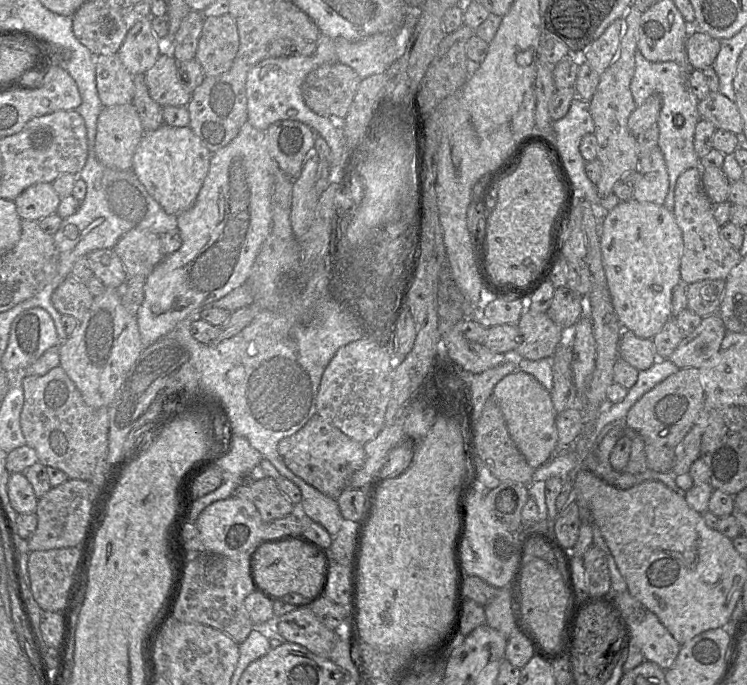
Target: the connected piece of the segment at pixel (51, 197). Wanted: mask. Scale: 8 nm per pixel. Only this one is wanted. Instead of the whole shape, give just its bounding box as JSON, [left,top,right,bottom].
[14,183,60,221]

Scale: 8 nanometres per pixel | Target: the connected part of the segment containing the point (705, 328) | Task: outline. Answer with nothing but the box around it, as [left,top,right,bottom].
[669,313,727,368]

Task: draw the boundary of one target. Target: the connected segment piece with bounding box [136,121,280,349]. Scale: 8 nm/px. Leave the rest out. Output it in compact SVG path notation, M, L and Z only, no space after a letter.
M246 121L237 136L212 153L208 173L193 206L177 215L181 247L165 258L147 276L144 299L137 312L137 324L143 349L165 337L194 310L221 299L249 278L255 259L272 226L273 187L280 168L268 149L266 131Z

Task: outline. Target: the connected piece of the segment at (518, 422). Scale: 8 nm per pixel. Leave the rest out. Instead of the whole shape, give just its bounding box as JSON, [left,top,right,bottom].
[492,371,558,469]

